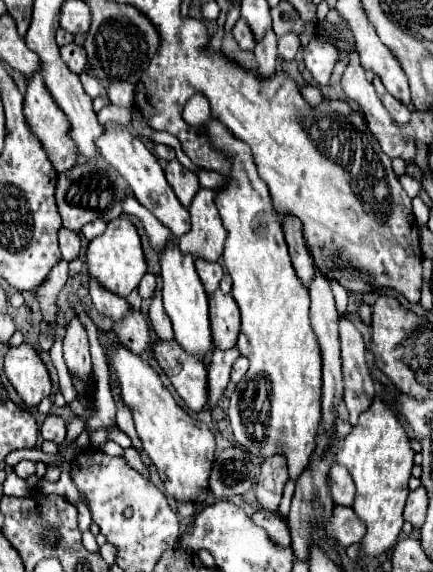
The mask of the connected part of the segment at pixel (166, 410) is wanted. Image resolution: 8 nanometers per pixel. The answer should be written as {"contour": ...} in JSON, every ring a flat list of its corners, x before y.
{"contour":[[112,331,106,335,112,345,110,361,112,361,114,375,118,377,122,387,122,401,132,411,142,447,150,457,150,461,156,465,158,475,166,487,166,493,170,493,180,503,202,505,210,489,208,479,210,479,210,469,214,463,214,449,216,449,212,431,208,429,206,423,196,421,176,405,170,391,162,385,158,373,146,361,142,361,132,351,128,351,124,345,118,345,118,339]]}

